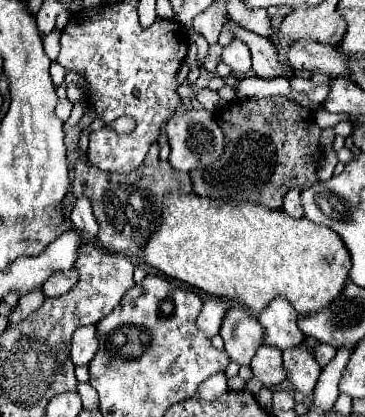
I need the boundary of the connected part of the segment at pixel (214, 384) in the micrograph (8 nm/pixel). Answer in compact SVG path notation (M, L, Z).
M216 373L212 377L208 377L200 387L198 387L198 393L196 393L196 399L200 401L214 401L216 397L220 397L222 393L226 393L226 375L224 373Z

